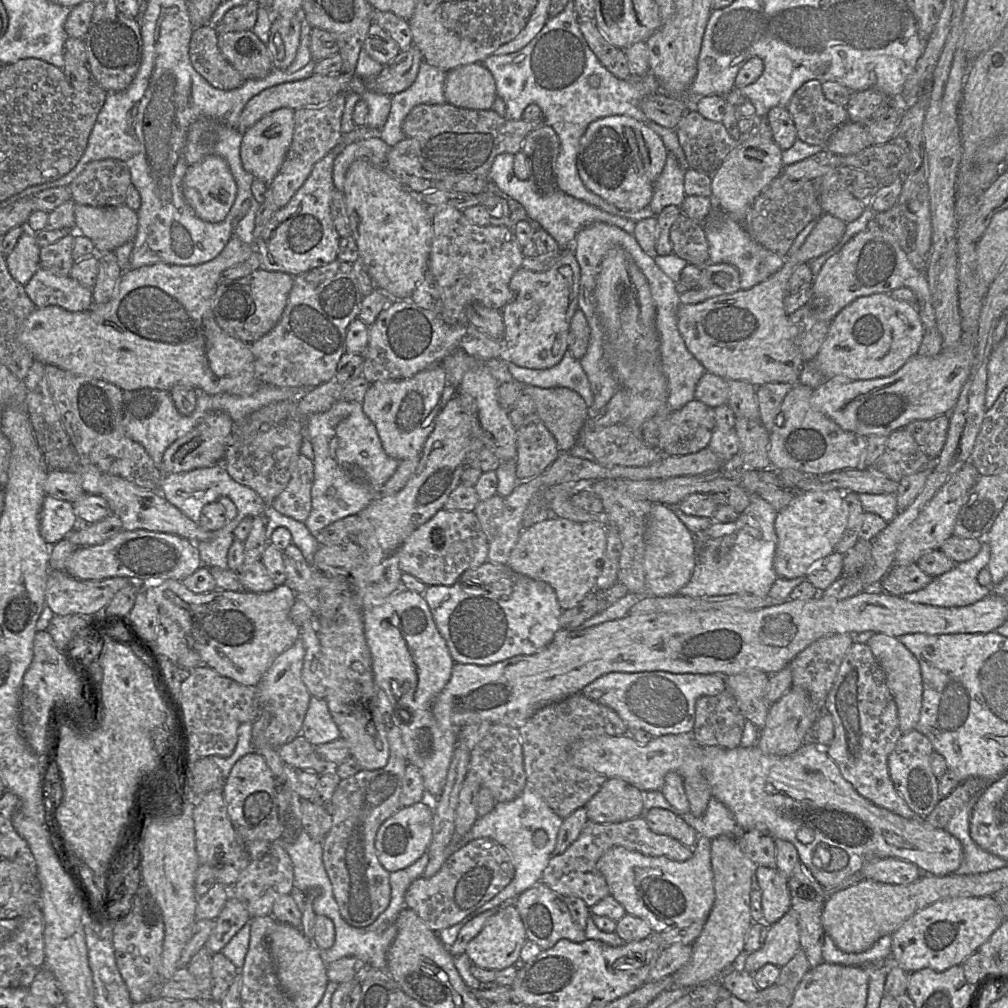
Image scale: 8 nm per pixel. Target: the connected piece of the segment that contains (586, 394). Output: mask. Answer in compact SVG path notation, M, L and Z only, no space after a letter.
M569 349L561 360L549 368L526 368L507 360L507 367L515 381L540 388L566 387L578 393L589 408L594 402L590 383L580 360Z

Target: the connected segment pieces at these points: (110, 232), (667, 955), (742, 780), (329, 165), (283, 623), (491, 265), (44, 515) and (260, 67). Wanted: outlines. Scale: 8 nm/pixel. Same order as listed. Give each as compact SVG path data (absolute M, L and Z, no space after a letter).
M75 204L74 221L73 231L89 238L97 254L115 251L126 242L134 241L138 228L137 213L125 204L105 207Z
M675 943L671 946L663 947L651 968L647 982L653 982L672 975L690 961L692 953L692 944Z
M627 731L622 736L597 736L576 741L571 746L571 762L579 768L602 774L607 779L625 780L643 792L660 791L665 775L670 771L677 772L682 779L703 776L711 788L711 796L732 812L740 828L745 831L758 829L775 840L791 842L808 874L824 889L833 889L853 874L860 874L864 864L873 859L899 858L915 864L923 874L933 876L954 873L962 861L962 845L955 836L946 829L927 824L923 818L904 818L861 796L844 779L825 748L815 741L805 742L790 755L776 756L764 753L756 744L750 747L739 745L733 749L702 745L691 732L653 737L646 745L640 745Z
M367 125L356 127L343 134L339 143L315 163L304 184L285 206L273 213L259 238L254 241L261 269L284 272L295 278L337 259L340 236L334 227L330 211L332 193L335 190L332 176L334 160L349 144L375 136L380 137L379 130Z
M149 579L144 581L144 588L140 590L144 590L147 600L158 607L159 614L168 614L181 627L188 647L199 654L203 665L244 686L256 687L272 662L300 637L300 627L290 617L296 593L286 584L263 593L216 589L196 594L184 586L182 581Z
M493 182L481 194L480 202L484 206L492 204L505 207L503 218L512 219L512 225L478 226L465 217L463 210L453 207L437 207L432 216L433 239L428 271L433 274L441 291L441 318L451 326L467 323L466 309L474 302L501 311L512 300L509 283L522 264L522 249L514 226L520 221L527 222L523 206Z
M45 495L40 512L40 533L49 546L53 546L79 524L73 504Z
M251 30L218 34L218 47L246 80L264 78L275 68L267 44Z

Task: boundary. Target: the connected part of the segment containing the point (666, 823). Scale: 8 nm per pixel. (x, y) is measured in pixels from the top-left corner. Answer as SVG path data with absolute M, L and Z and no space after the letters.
M652 808L645 810L642 817L653 832L671 836L689 848L693 849L698 841L699 834L681 817L669 810Z

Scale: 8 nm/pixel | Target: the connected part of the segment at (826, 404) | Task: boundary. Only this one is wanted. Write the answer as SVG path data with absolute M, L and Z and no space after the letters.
M962 331L962 343L955 349L934 356L916 354L889 376L866 380L825 379L814 388L811 404L843 430L865 437L888 437L912 421L931 419L952 411L970 375L975 344L976 334Z

